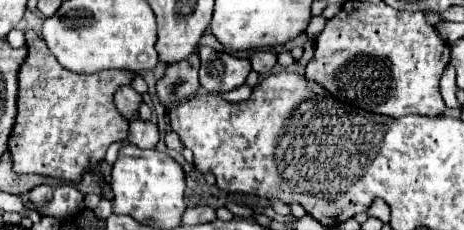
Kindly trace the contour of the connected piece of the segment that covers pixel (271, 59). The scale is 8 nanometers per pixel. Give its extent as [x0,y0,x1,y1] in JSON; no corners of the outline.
[251,50,277,74]

